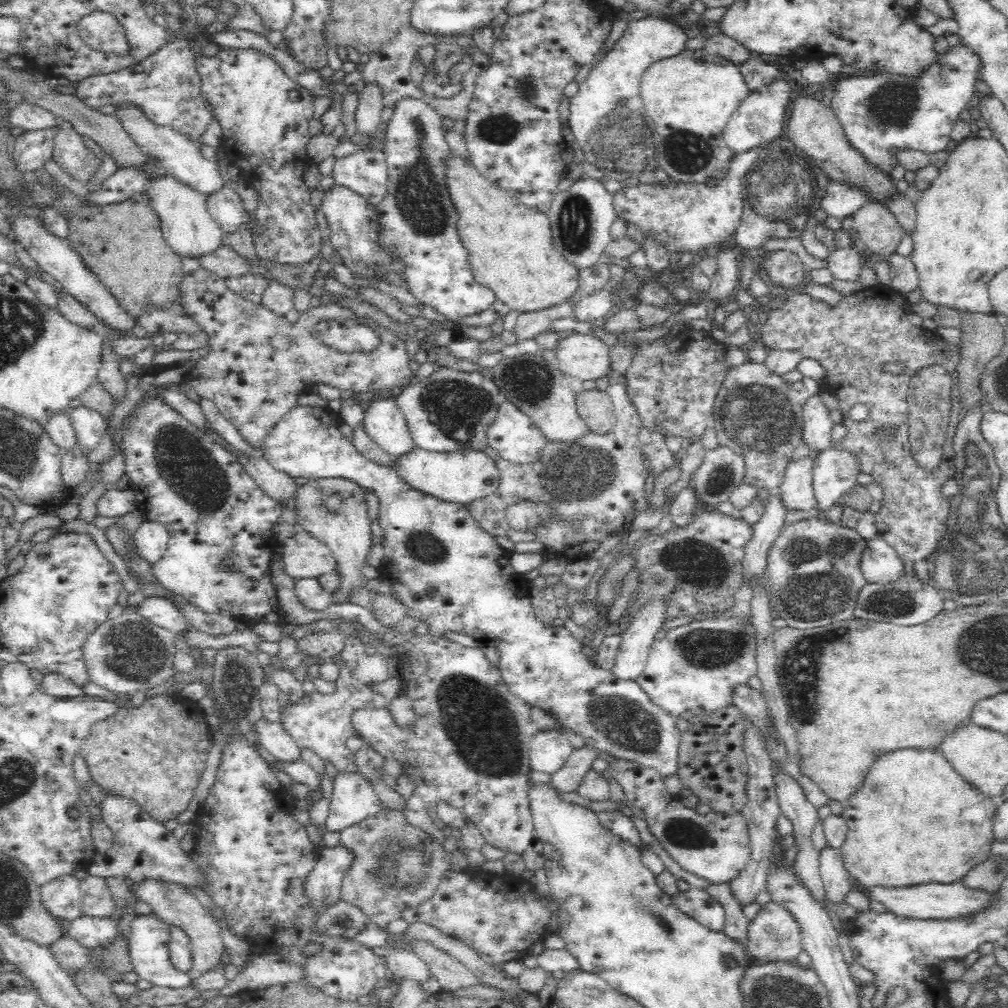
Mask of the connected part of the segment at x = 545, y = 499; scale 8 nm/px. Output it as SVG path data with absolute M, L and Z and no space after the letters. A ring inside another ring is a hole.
M611 372L607 376L609 387L606 391L611 396L617 418L610 432L605 435L585 434L576 440L560 440L560 442L546 440L540 456L528 464L513 463L500 456L495 459L500 473L498 489L493 494L466 506L469 514L486 533L493 537L505 536L515 545L520 542L537 541L545 545L552 554L565 559L580 558L596 551L608 536L626 530L640 513L647 510L645 486L649 474L642 464L638 444L638 429L642 426L642 421L638 409L627 397L625 385L620 385ZM523 502L544 504L550 511L549 520L524 531L512 529L507 518L508 508Z

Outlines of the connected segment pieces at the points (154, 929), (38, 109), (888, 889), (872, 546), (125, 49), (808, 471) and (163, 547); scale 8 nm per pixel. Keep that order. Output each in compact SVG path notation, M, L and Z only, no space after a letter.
M153 913L139 914L132 919L129 928L129 953L132 957L134 973L138 974L141 980L147 980L152 987L164 988L187 988L193 984L193 976L189 973L178 971L169 953L169 924L160 920Z
M22 101L11 110L10 119L13 126L23 131L38 132L51 131L60 118L41 106Z
M857 880L862 890L866 890L869 900L882 902L886 911L898 916L917 918L922 920L942 920L944 918L958 918L978 912L980 908L988 906L991 894L978 889L971 889L964 886L960 881L950 884L928 883L902 886L884 886L880 884L862 884Z
M879 535L868 540L866 547L858 564L866 582L892 582L905 572L899 555Z
M95 11L79 20L77 34L80 39L100 54L128 58L132 45L128 45L124 26L112 13Z
M812 455L791 460L777 493L781 504L789 510L810 510L816 507L813 492Z
M145 520L137 528L132 538L137 555L151 566L161 560L166 553L169 533L162 524Z

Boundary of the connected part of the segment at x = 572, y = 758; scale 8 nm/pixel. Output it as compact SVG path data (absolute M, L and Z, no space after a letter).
M586 745L574 748L563 768L548 777L549 783L559 792L578 790L583 776L592 769L592 762L598 759L598 749Z

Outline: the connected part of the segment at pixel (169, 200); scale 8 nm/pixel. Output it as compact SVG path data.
M172 175L148 181L144 192L151 196L151 204L158 212L165 241L180 258L200 260L220 248L226 233L208 212L205 194L192 190Z

